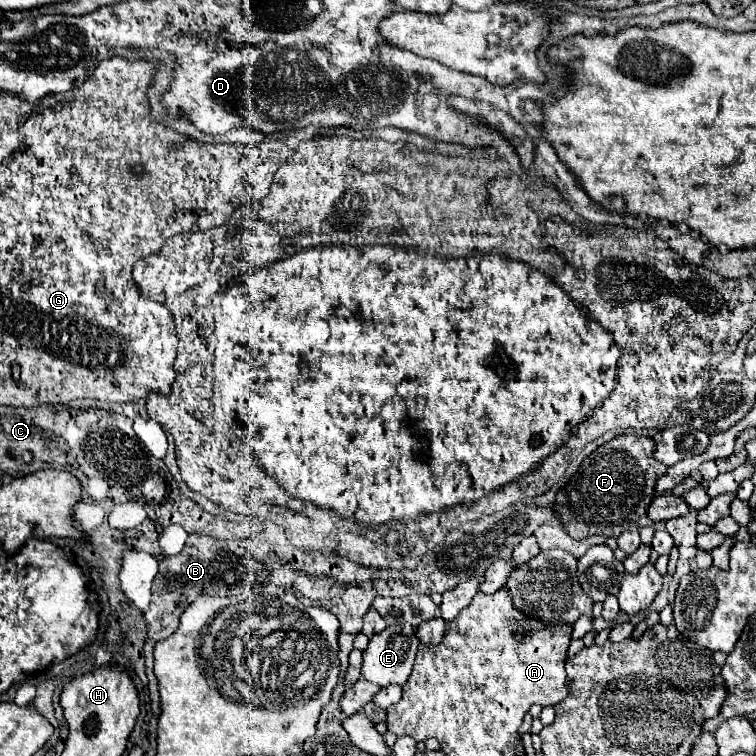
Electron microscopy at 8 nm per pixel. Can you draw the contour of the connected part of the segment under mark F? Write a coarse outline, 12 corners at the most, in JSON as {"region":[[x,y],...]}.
{"region":[[621,434],[555,496],[575,540],[637,528],[667,466]]}

